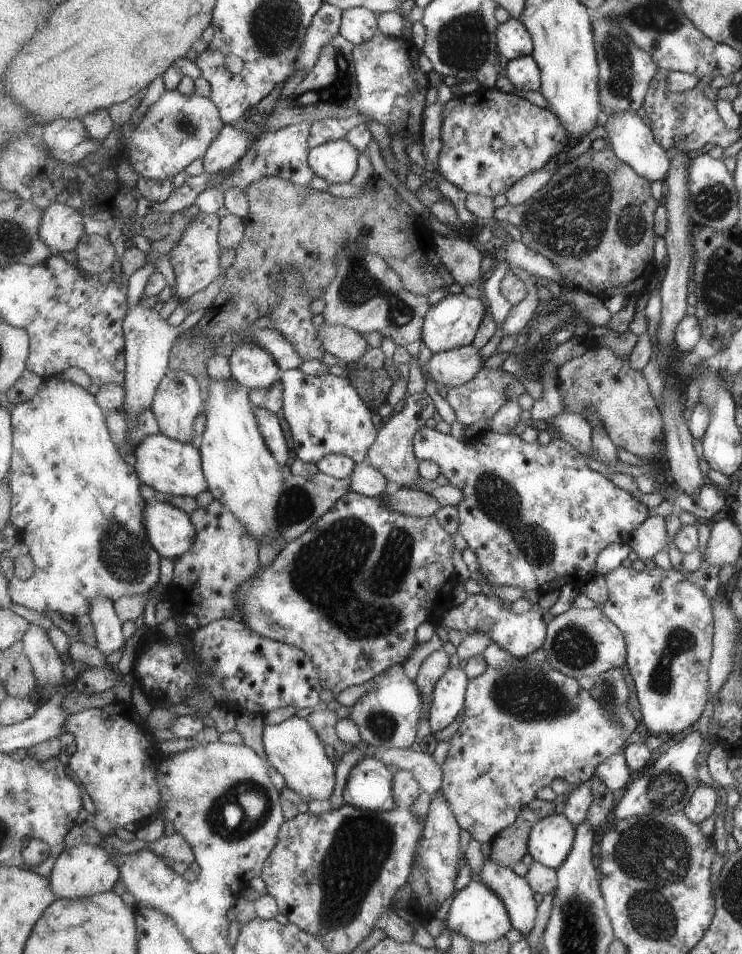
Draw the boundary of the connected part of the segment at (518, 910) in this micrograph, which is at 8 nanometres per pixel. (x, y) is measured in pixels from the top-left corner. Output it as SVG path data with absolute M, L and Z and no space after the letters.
M486 860L480 879L495 889L507 905L514 928L527 937L535 928L539 904L535 900L535 891L526 877L515 874L511 868Z

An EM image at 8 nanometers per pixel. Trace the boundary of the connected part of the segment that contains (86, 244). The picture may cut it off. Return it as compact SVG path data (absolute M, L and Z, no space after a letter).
M86 234L75 250L81 270L91 275L101 274L115 264L115 246L108 237Z

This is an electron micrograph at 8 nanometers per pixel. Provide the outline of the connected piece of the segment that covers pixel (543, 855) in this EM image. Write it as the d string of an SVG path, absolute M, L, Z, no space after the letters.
M555 812L538 822L529 835L528 849L533 858L556 871L570 855L577 827L565 812Z

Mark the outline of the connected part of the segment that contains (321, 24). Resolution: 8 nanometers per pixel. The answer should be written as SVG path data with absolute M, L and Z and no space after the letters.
M323 3L307 33L298 58L297 71L305 68L309 72L314 67L322 48L340 33L343 13L344 10L339 8L339 5Z

